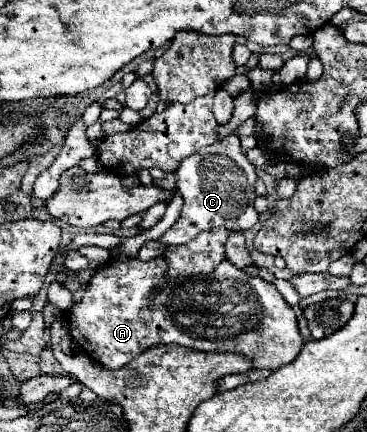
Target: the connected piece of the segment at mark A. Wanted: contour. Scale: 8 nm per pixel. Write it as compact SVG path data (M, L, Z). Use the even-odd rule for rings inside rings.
M162 257L150 261L112 259L102 265L92 275L90 285L84 291L84 299L70 309L70 333L78 349L82 349L86 355L90 355L94 361L102 363L108 369L120 369L128 361L138 357L144 349L160 343L176 343L198 351L246 353L248 357L252 357L256 369L272 371L292 363L298 357L304 345L304 337L300 335L294 309L284 301L284 297L274 285L248 273L240 273L240 269L234 267L230 261L222 261L216 273L212 273L212 277L182 277L164 283L164 271L166 261ZM160 285L164 285L164 289L154 299L148 299L150 291Z

